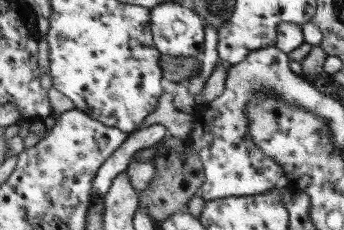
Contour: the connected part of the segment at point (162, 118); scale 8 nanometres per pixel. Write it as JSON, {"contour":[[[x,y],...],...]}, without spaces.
{"contour":[[[165,90],[159,96],[155,109],[143,118],[137,128],[149,127],[153,124],[161,124],[166,127],[166,135],[187,139],[191,128],[196,124],[192,114],[181,112],[174,108],[173,93]]]}

